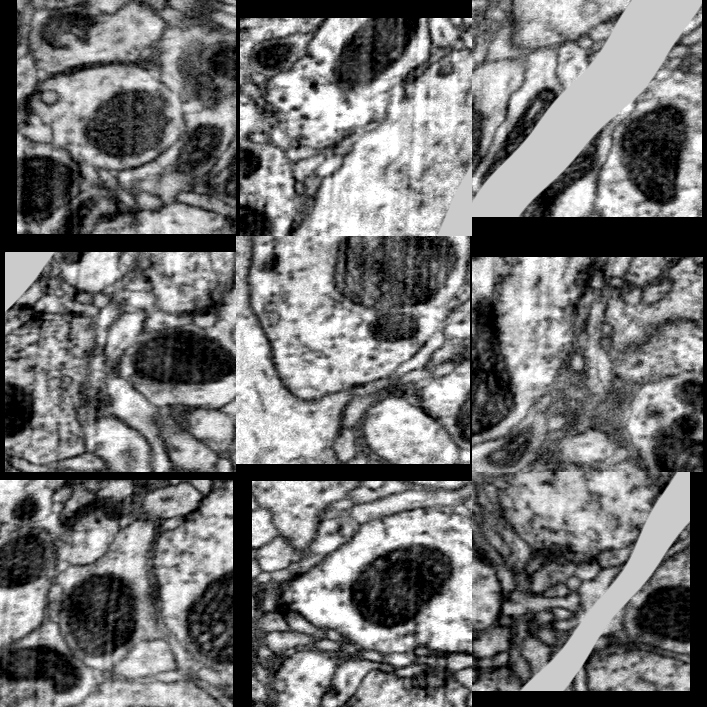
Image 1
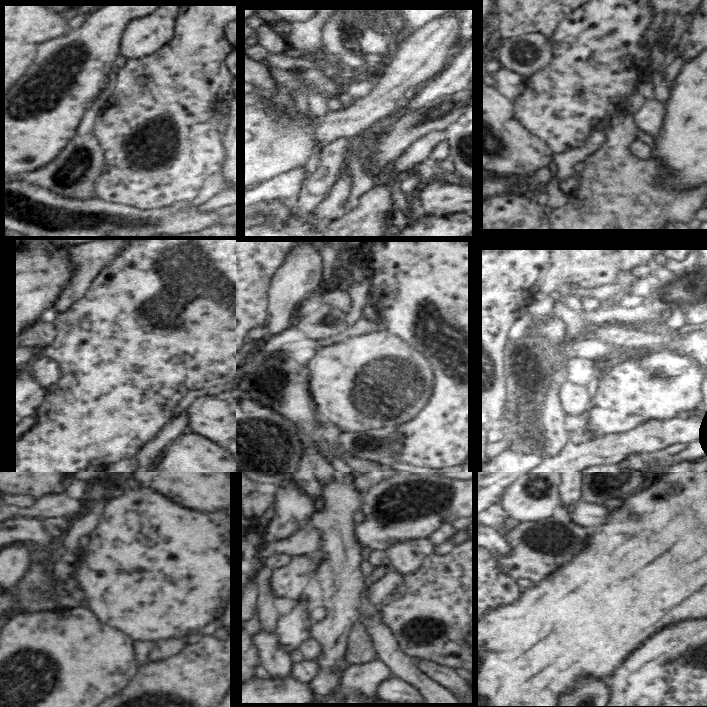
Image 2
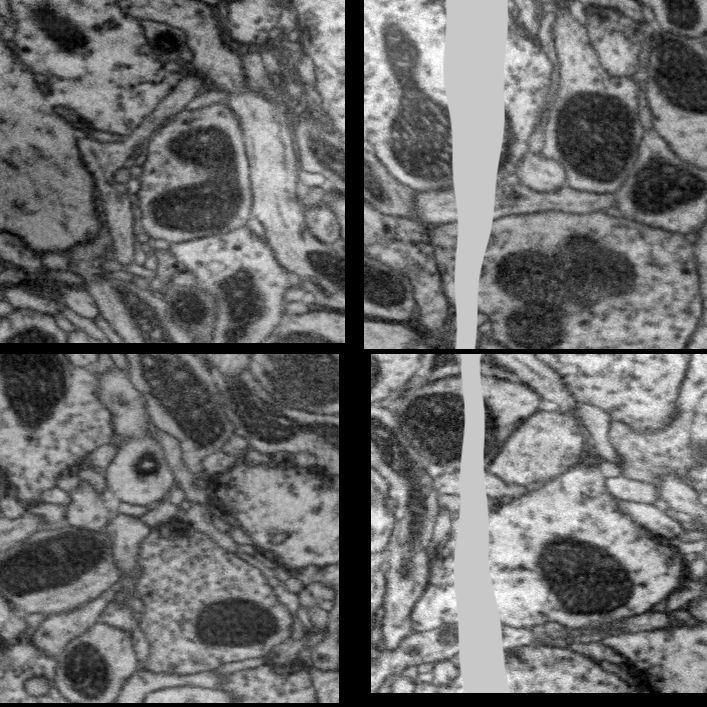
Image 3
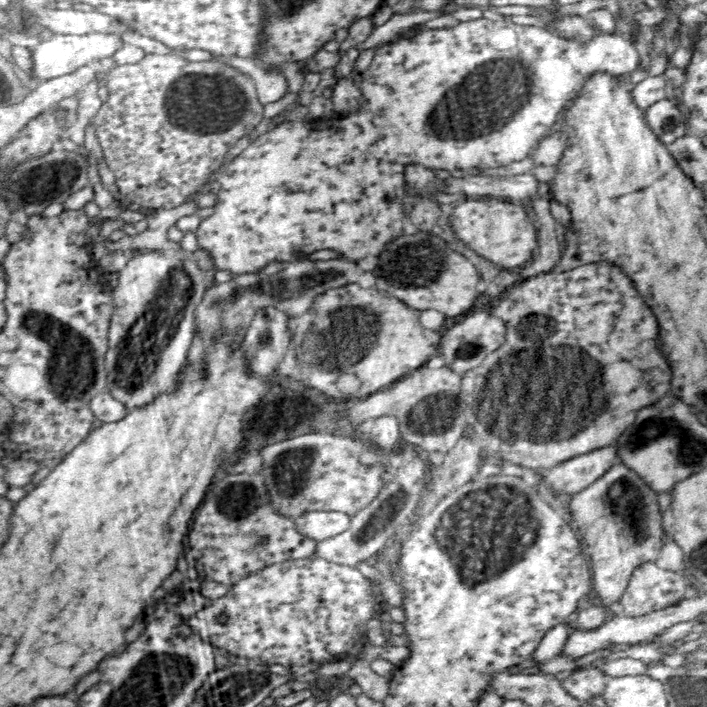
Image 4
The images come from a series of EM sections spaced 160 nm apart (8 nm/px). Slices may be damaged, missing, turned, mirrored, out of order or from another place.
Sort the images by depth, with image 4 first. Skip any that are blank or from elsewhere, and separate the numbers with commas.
4, 1, 3, 2

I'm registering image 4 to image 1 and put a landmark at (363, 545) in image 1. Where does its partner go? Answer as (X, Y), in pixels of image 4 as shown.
(542, 126)

